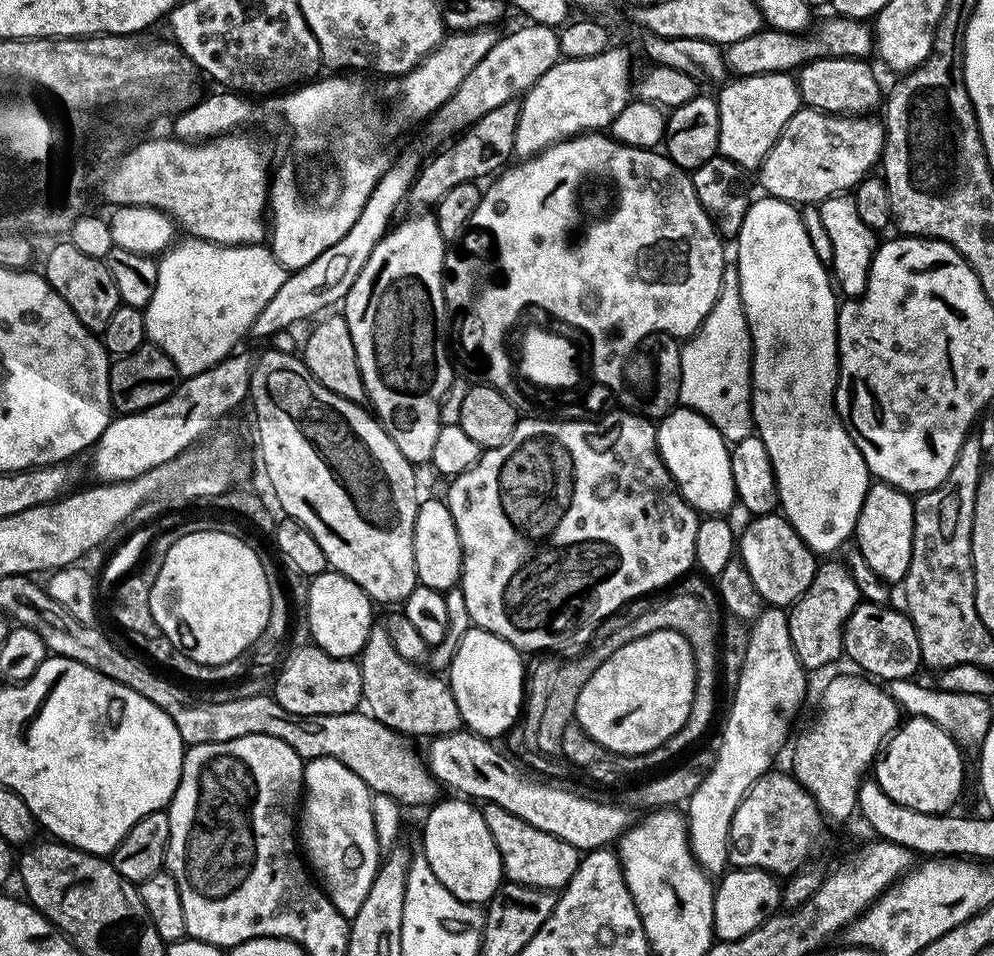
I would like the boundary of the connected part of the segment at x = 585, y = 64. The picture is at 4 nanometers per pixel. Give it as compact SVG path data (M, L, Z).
M608 47L594 58L559 59L529 92L519 101L520 117L518 134L514 134L514 153L520 158L531 158L546 150L551 144L568 140L572 136L583 136L585 132L598 132L607 129L622 114L628 101L634 96L634 76L632 80L632 60L624 48Z

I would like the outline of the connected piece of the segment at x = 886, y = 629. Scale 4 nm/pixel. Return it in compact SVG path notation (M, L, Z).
M862 602L850 614L844 627L843 655L849 656L861 668L857 668L861 673L880 682L906 680L915 677L915 672L922 668L916 628L907 611L892 607Z

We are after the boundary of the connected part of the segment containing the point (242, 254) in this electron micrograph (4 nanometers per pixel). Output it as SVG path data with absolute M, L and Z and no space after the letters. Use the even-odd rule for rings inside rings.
M184 238L173 243L158 260L158 286L154 298L142 309L148 340L161 348L174 362L181 377L187 378L214 366L218 361L233 355L236 343L251 333L254 318L262 314L262 306L282 290L289 269L274 258L271 247L258 244L212 244L209 240Z

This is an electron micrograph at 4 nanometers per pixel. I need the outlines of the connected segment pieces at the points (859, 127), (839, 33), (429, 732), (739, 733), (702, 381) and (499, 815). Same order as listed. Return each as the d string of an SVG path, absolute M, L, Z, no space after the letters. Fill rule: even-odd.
M802 106L786 122L778 142L760 163L758 175L767 195L797 206L819 205L828 196L855 189L881 163L883 154L884 126L875 115L832 116Z
M833 15L832 20L824 20L811 34L779 32L777 28L765 27L759 32L742 38L742 42L727 45L724 63L733 77L757 76L763 72L791 73L800 65L822 56L867 57L874 48L874 32L865 21L852 20L848 16ZM816 32L816 33L815 33ZM813 35L813 36L812 36Z
M373 627L371 634L366 638L364 648L358 657L360 673L362 674L362 701L368 715L372 716L382 726L399 732L405 738L412 736L445 736L448 732L458 732L464 728L464 719L458 710L458 702L454 702L452 686L443 675L423 672L419 663L402 658L398 650L394 650L394 642L390 642L390 634L383 627Z
M780 606L765 607L749 628L752 629L748 632L732 709L728 712L720 745L714 748L716 761L686 805L688 841L694 858L709 874L723 873L729 867L728 831L734 810L738 810L754 782L769 775L771 764L788 736L788 723L808 692L809 673L800 665L798 654L794 654L788 612Z
M725 263L722 286L710 314L692 336L683 341L680 404L702 414L729 445L753 435L752 335L746 322L740 275L735 263Z
M485 803L482 811L484 821L494 838L494 846L498 846L500 860L504 864L505 877L511 883L526 887L562 890L570 882L574 870L578 870L581 853L570 842L562 842L562 838L554 838L554 834L546 834L546 830L538 830L522 818L510 814L502 806Z

